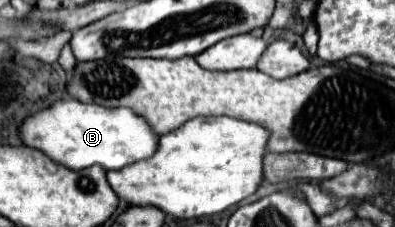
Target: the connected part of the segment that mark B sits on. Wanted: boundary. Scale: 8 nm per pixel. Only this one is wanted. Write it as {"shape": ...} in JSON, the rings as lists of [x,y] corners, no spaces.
{"shape":[[[61,99],[47,111],[27,119],[23,125],[23,143],[27,147],[43,149],[53,161],[77,171],[91,165],[121,169],[153,157],[159,149],[159,133],[155,133],[153,127],[129,107],[109,109],[95,103],[81,103],[77,99]]]}

